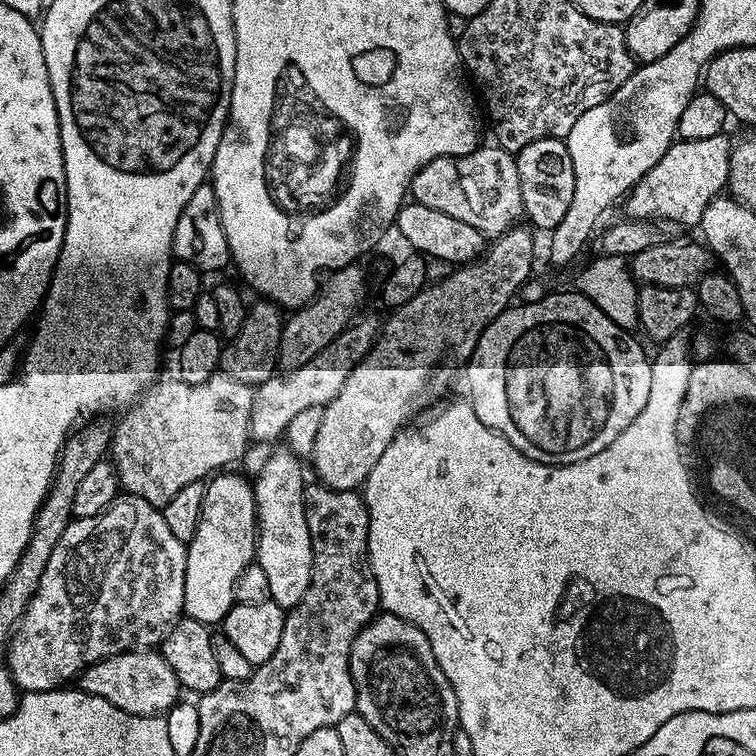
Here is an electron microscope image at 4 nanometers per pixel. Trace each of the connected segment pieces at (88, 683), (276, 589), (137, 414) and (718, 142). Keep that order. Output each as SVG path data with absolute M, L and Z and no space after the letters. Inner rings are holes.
M156 650L123 652L92 664L80 674L78 686L81 691L104 697L120 710L135 716L159 716L181 699L182 689L174 670L163 654Z
M291 450L276 452L264 460L260 473L254 476L252 489L256 499L256 559L255 563L262 566L266 578L270 581L270 594L272 601L278 607L285 610L292 608L298 602L302 602L302 594L310 586L312 577L312 539L310 538L310 526L306 522L306 506L304 505L304 468L301 457Z
M223 370L213 371L201 384L187 384L179 378L162 380L147 388L139 400L119 417L120 425L110 436L110 459L116 466L121 489L127 495L141 496L159 509L163 509L164 504L182 490L182 486L211 477L227 469L224 468L227 464L243 458L250 445L248 427L250 410L254 406L253 385L238 382Z
M721 134L714 138L698 138L697 140L677 139L666 150L666 154L662 154L662 158L658 158L658 162L654 162L654 166L650 166L648 173L628 193L623 201L625 210L629 212L627 215L633 221L669 220L672 224L699 225L708 203L715 196L721 195L728 187L733 141L727 140L726 137L727 135Z

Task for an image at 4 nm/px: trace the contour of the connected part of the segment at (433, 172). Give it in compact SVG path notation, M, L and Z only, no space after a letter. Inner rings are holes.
M481 146L465 156L443 156L426 162L414 174L410 196L415 203L442 210L474 226L485 238L495 238L511 228L525 215L522 190L519 189L516 157L499 146Z

